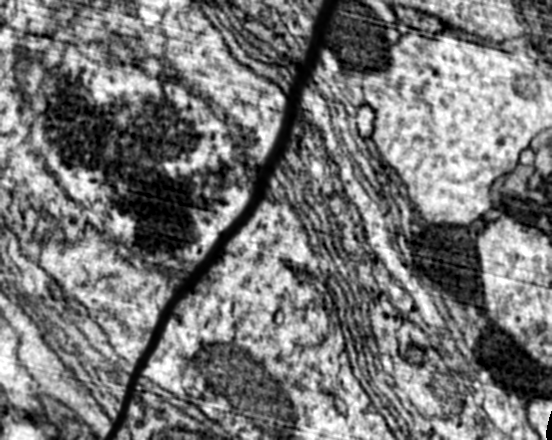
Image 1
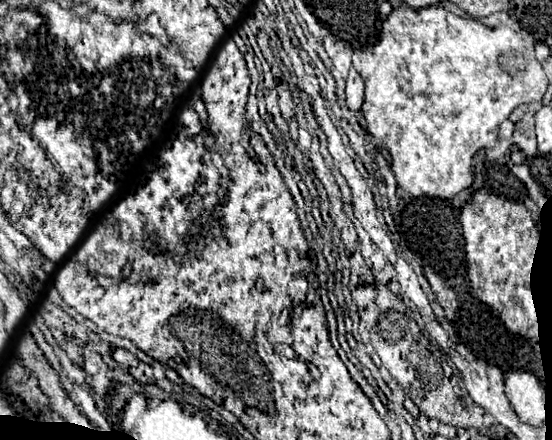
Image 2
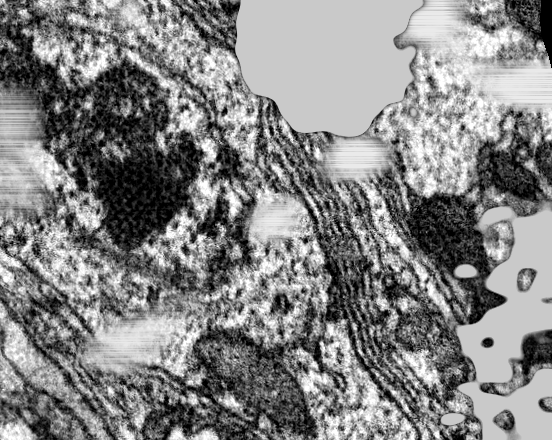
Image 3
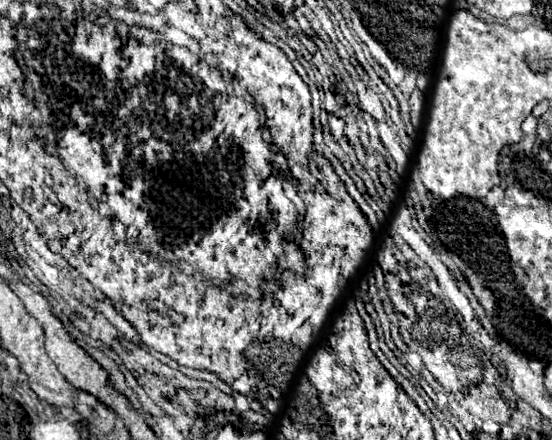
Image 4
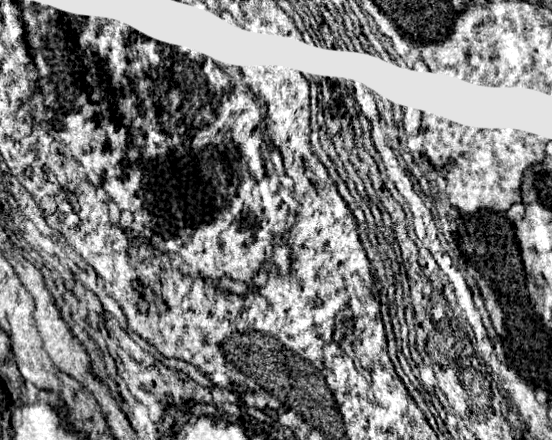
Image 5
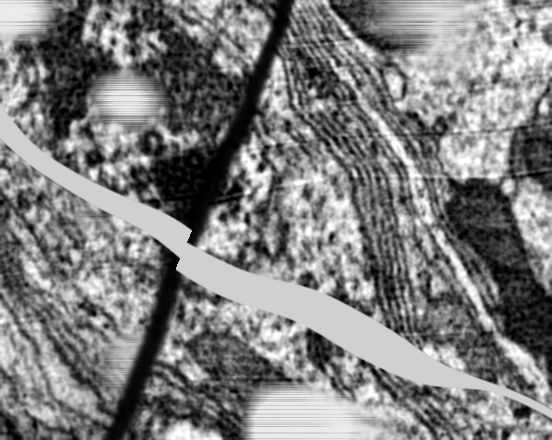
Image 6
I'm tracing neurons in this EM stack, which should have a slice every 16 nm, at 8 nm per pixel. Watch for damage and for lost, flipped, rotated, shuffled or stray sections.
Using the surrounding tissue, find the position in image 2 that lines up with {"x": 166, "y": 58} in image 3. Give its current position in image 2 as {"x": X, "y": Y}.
{"x": 189, "y": 48}

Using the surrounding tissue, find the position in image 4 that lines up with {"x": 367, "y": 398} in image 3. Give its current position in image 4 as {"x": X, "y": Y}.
{"x": 383, "y": 396}

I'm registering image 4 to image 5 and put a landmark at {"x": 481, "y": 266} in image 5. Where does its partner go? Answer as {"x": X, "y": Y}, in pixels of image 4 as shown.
{"x": 465, "y": 255}

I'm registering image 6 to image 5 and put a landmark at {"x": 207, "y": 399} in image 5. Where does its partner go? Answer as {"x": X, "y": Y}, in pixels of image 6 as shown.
{"x": 183, "y": 401}

